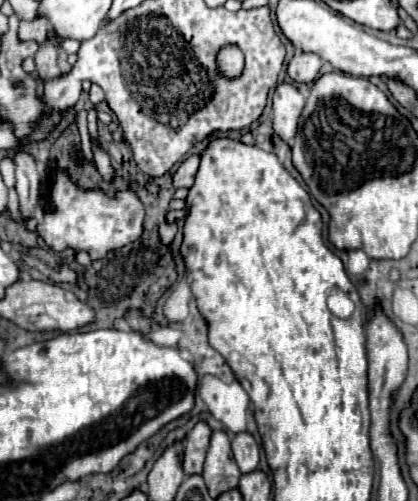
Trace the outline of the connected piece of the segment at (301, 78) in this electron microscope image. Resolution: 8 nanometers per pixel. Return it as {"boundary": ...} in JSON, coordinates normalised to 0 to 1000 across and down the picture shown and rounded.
{"boundary":[[[706,108],[691,124],[691,152],[706,160],[706,164],[749,164],[768,140],[768,128],[773,120],[758,112],[758,108]]]}

